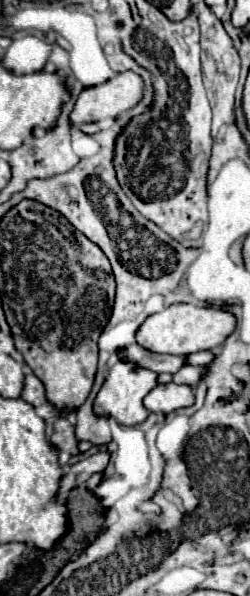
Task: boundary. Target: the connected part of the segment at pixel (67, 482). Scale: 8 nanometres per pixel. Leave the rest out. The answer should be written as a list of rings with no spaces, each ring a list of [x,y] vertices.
[[[98,452],[78,464],[72,464],[68,468],[64,468],[64,476],[60,480],[60,488],[58,488],[58,500],[66,500],[68,492],[76,486],[82,486],[92,474],[102,472],[108,464],[108,452]]]

